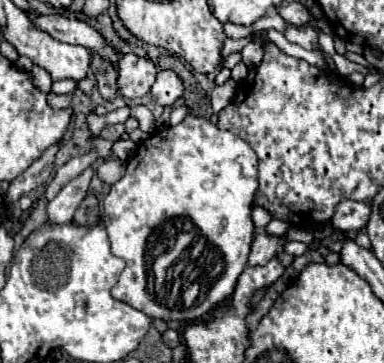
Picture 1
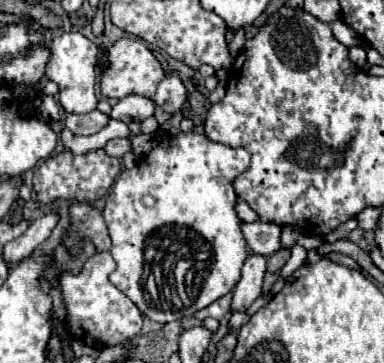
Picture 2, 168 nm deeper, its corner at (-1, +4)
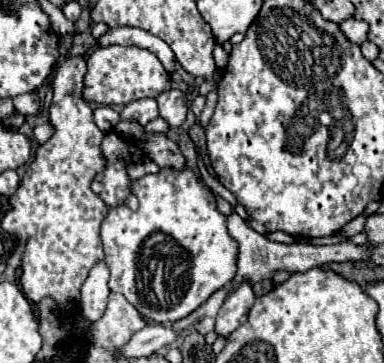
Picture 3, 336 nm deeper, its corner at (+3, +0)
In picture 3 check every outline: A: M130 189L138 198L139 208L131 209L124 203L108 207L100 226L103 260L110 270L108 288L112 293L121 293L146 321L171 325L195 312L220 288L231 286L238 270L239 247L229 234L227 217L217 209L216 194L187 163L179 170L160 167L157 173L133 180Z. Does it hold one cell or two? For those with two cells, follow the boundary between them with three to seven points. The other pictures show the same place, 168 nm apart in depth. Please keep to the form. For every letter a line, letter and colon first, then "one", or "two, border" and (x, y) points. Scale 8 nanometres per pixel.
A: one

